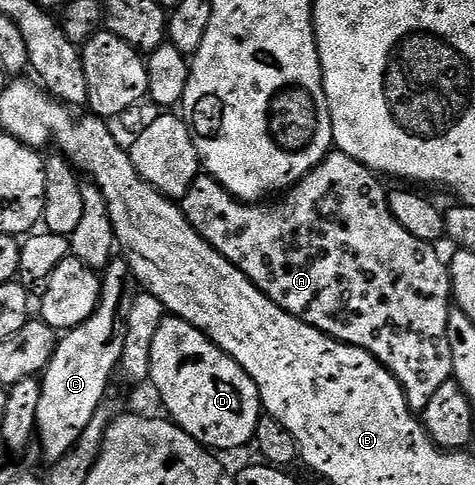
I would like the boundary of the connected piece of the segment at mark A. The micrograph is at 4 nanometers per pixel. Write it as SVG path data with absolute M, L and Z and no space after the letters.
M338 151L329 152L328 156L316 168L312 168L293 188L287 189L279 197L277 204L268 202L245 202L237 200L207 174L201 174L194 178L190 190L186 190L182 201L184 217L190 222L190 226L199 236L214 250L218 250L232 265L254 285L259 292L266 294L282 310L286 310L292 316L296 316L302 322L314 326L319 332L327 336L333 336L342 344L353 344L356 348L366 350L376 359L402 386L406 394L406 402L413 412L420 414L430 398L437 393L443 383L451 381L452 355L450 354L450 338L446 338L446 326L448 325L448 313L452 300L452 277L447 263L440 261L440 256L435 252L433 245L426 240L414 238L410 230L398 226L394 214L388 205L388 192L380 185L381 177L367 168L362 162L350 158Z

